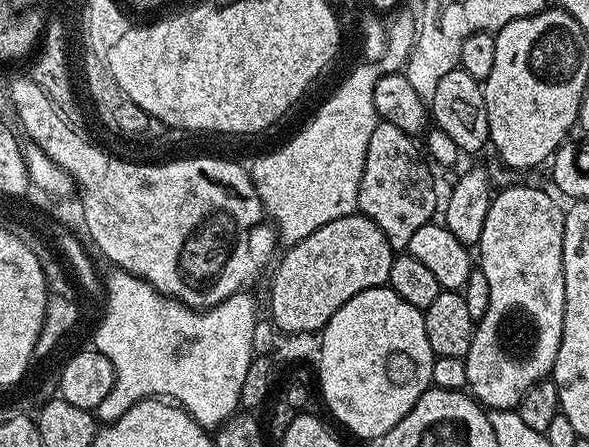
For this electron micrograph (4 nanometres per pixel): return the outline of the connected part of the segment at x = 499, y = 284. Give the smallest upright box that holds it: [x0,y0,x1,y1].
[465,187,565,411]

